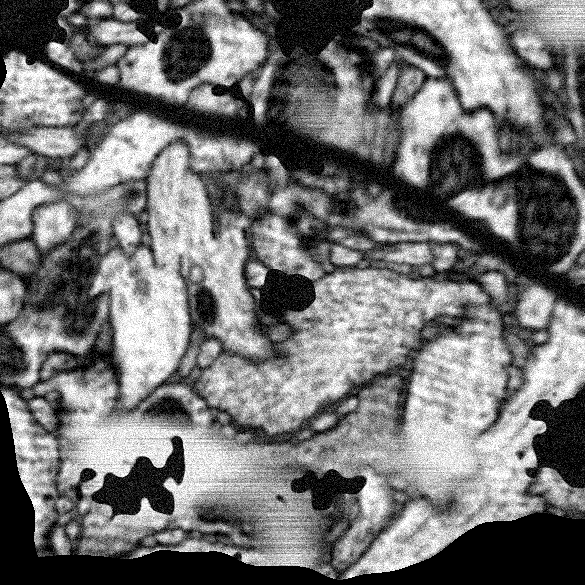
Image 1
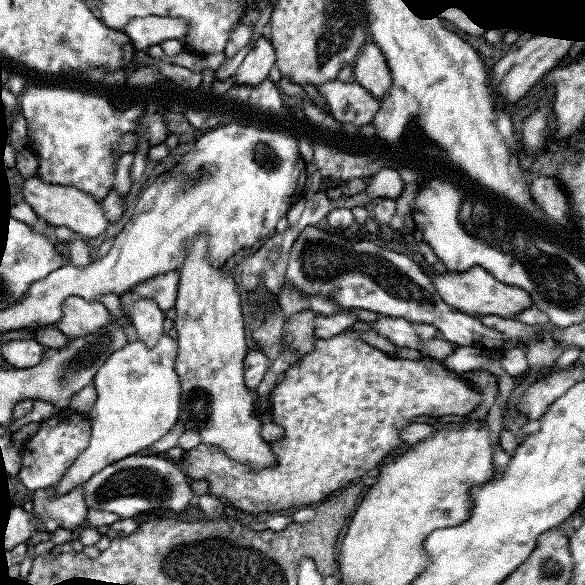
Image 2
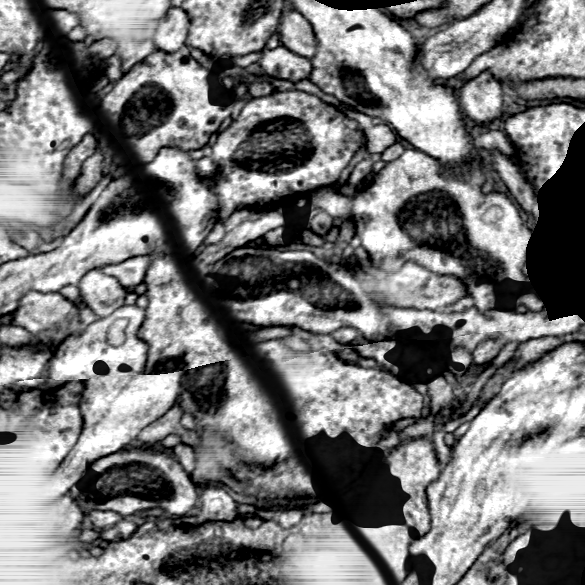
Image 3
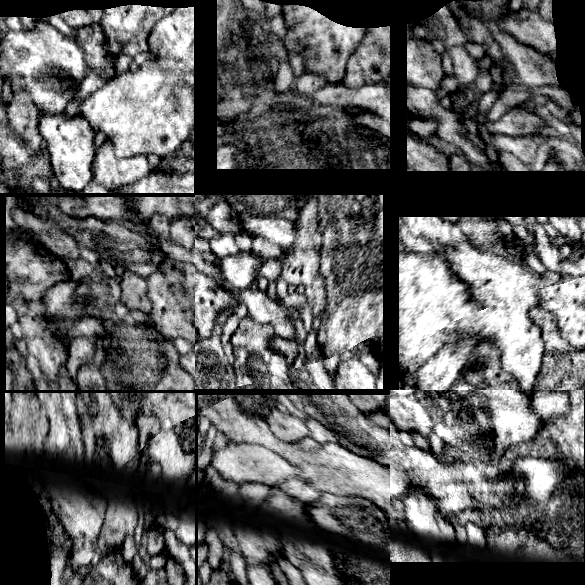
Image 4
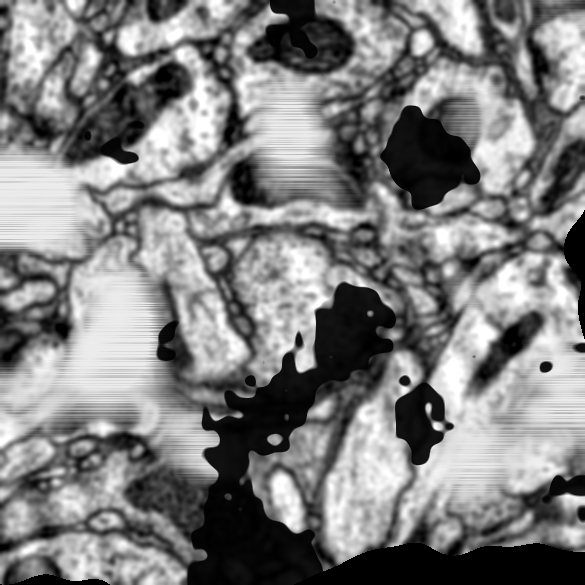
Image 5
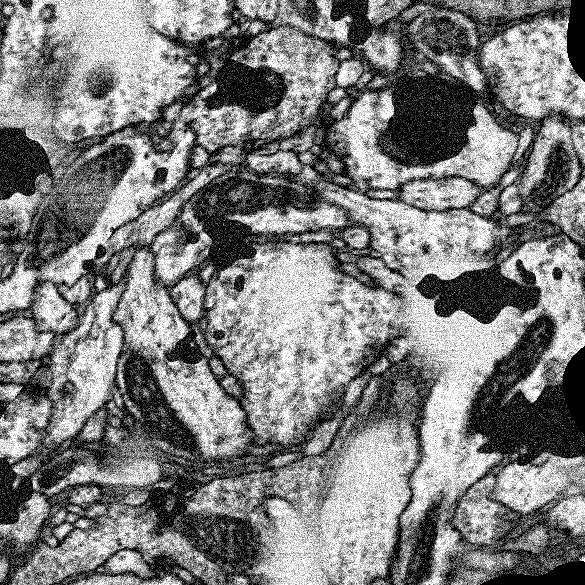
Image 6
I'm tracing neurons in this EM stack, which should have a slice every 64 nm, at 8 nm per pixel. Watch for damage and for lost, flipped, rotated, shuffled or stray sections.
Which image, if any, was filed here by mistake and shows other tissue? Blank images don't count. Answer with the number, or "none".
4

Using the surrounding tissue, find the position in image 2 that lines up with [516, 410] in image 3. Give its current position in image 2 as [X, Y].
[574, 416]

